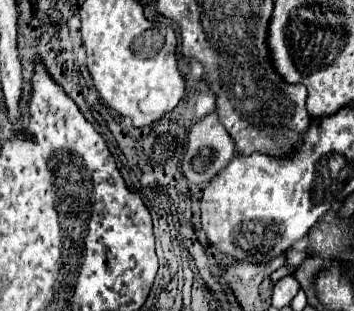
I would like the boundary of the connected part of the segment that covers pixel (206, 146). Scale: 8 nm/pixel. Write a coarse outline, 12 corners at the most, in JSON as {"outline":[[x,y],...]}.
{"outline":[[216,111],[194,123],[184,177],[208,183],[236,145]]}

